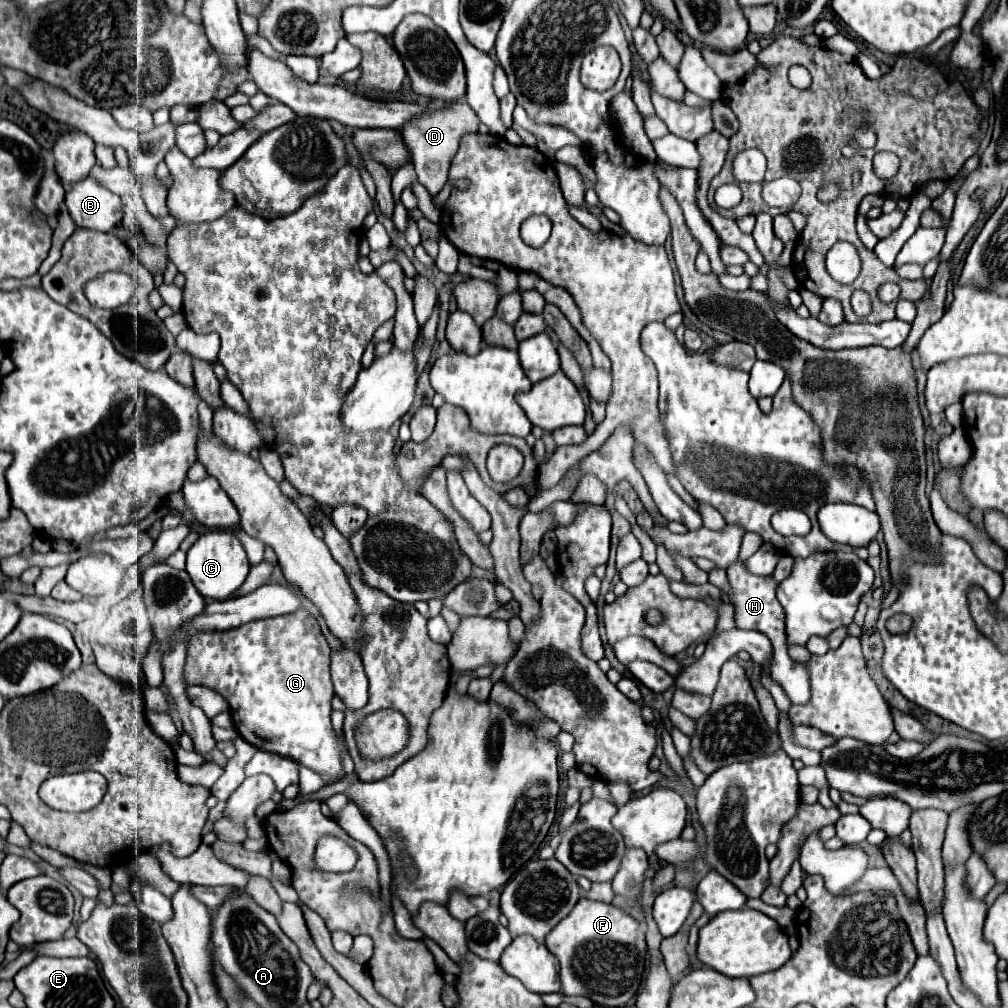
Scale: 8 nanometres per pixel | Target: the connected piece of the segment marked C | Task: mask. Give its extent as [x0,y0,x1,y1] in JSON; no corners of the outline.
[186,531,250,599]

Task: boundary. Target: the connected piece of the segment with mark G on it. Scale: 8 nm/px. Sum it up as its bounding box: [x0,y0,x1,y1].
[184,611,344,779]

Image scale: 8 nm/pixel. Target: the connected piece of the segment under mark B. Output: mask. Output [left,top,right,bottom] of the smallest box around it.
[66,177,126,231]

